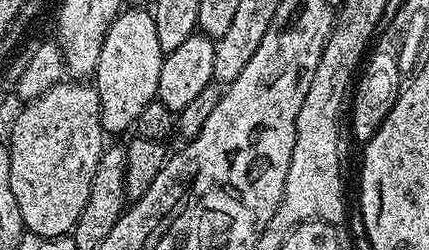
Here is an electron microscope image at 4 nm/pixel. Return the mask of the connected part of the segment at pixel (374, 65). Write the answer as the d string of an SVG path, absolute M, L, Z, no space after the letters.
M388 25L385 32L381 34L382 42L380 37L377 44L369 50L352 86L352 100L348 105L348 129L349 132L350 129L354 132L354 137L359 143L368 142L372 139L372 135L376 135L376 131L392 111L399 93L404 88L402 69L398 66L403 31L398 25Z

